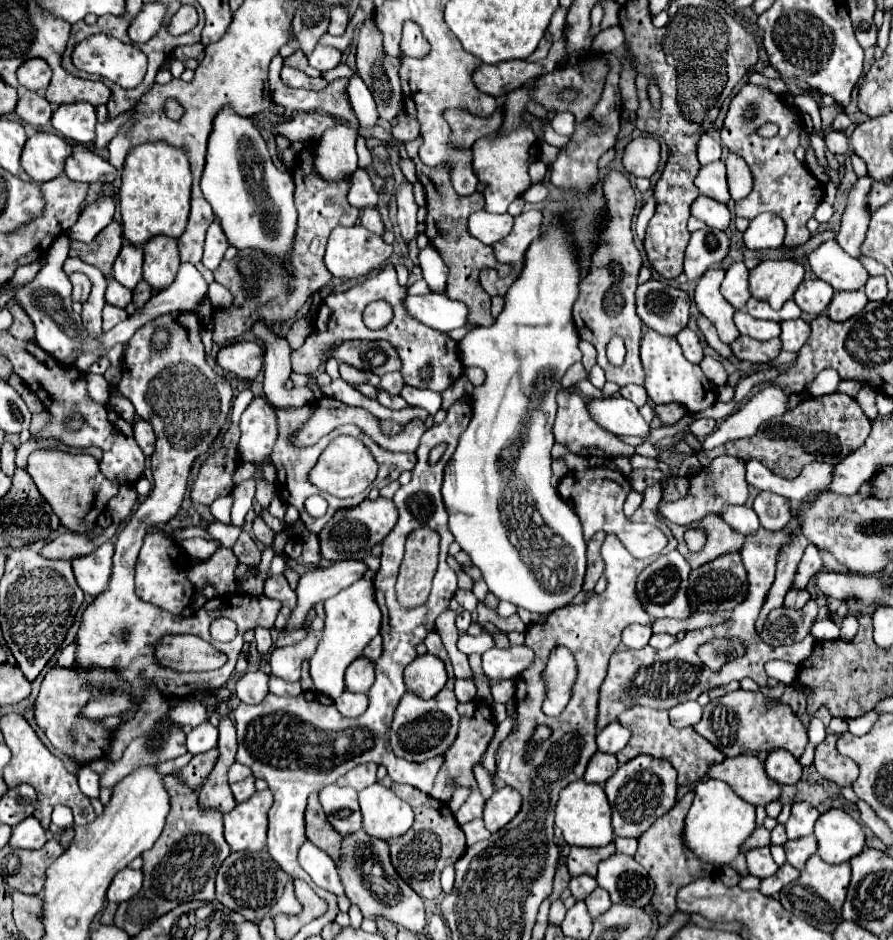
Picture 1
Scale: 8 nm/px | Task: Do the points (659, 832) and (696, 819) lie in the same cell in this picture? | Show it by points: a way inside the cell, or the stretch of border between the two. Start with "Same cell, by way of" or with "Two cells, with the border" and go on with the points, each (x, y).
Two cells, with the border (692, 792), (694, 800), (685, 818), (682, 841), (687, 850), (690, 850), (703, 866)

